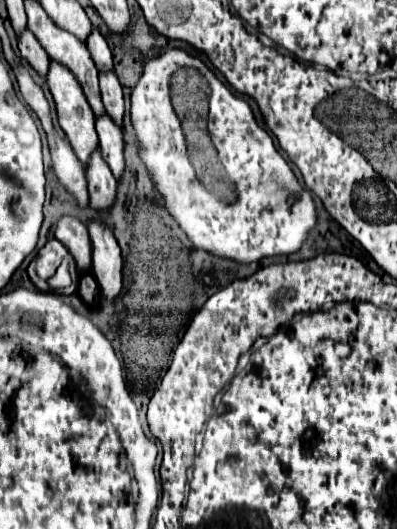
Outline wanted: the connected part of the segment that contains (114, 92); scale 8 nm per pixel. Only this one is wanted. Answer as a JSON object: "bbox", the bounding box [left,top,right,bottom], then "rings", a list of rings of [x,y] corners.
{"bbox":[100,73,124,127],"rings":[[[102,73],[100,75],[100,93],[102,93],[102,101],[106,107],[106,113],[110,115],[110,119],[122,127],[122,119],[124,119],[124,91],[120,81],[116,79],[116,73]]]}

